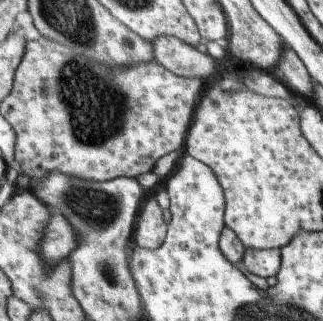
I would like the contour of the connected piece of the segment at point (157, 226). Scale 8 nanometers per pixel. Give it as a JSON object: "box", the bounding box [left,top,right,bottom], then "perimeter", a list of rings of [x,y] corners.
{"box":[138,197,167,250],"perimeter":[[[154,197],[144,201],[145,215],[141,217],[138,229],[139,247],[153,250],[162,246],[166,238],[167,224],[162,219],[162,210]]]}

